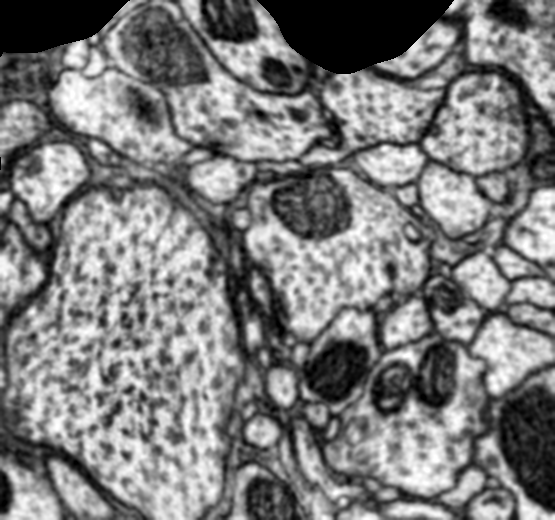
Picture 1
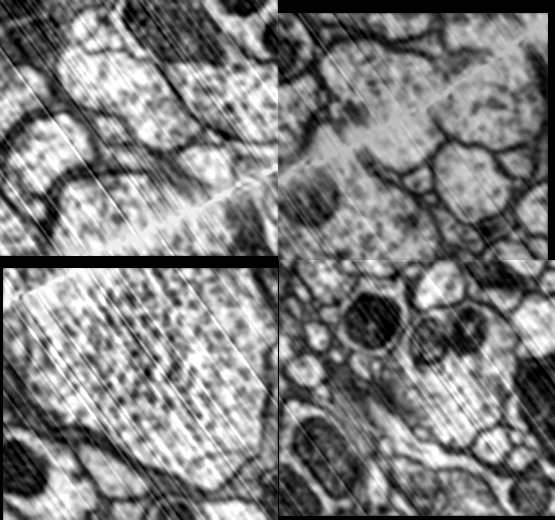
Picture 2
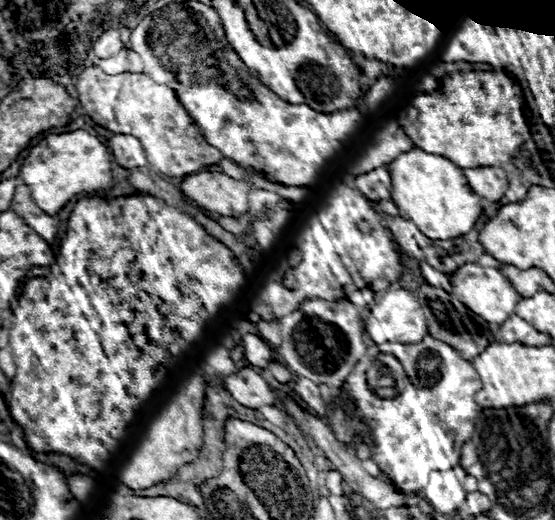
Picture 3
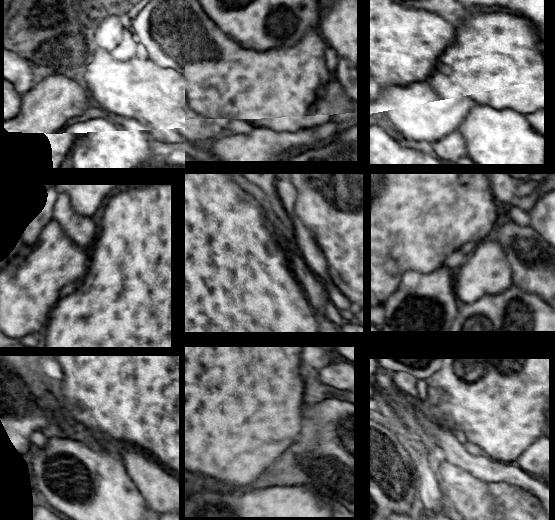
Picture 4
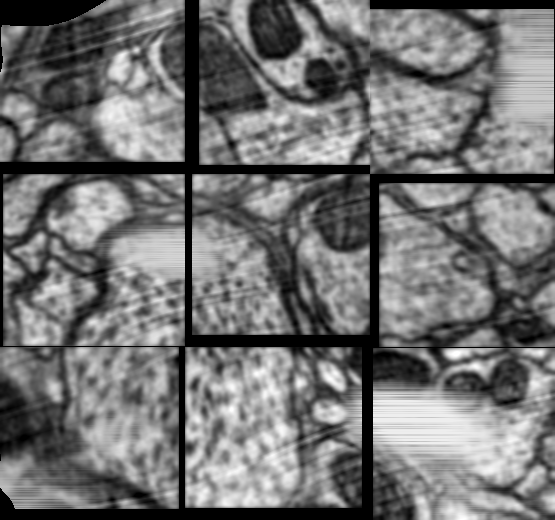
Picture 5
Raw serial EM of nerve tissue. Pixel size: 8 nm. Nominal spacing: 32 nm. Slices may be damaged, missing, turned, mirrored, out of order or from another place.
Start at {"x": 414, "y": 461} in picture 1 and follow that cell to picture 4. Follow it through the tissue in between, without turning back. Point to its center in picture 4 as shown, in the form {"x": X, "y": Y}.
{"x": 502, "y": 413}

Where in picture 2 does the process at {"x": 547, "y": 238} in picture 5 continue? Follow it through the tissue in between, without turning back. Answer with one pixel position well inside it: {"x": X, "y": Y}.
{"x": 469, "y": 180}

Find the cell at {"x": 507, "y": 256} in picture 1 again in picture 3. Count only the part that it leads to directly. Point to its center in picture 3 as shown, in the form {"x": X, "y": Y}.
{"x": 526, "y": 282}

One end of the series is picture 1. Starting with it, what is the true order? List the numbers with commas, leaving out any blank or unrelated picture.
1, 5, 4, 2, 3

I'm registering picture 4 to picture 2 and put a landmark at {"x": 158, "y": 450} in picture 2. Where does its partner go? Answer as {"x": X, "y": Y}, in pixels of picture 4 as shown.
{"x": 193, "y": 452}

